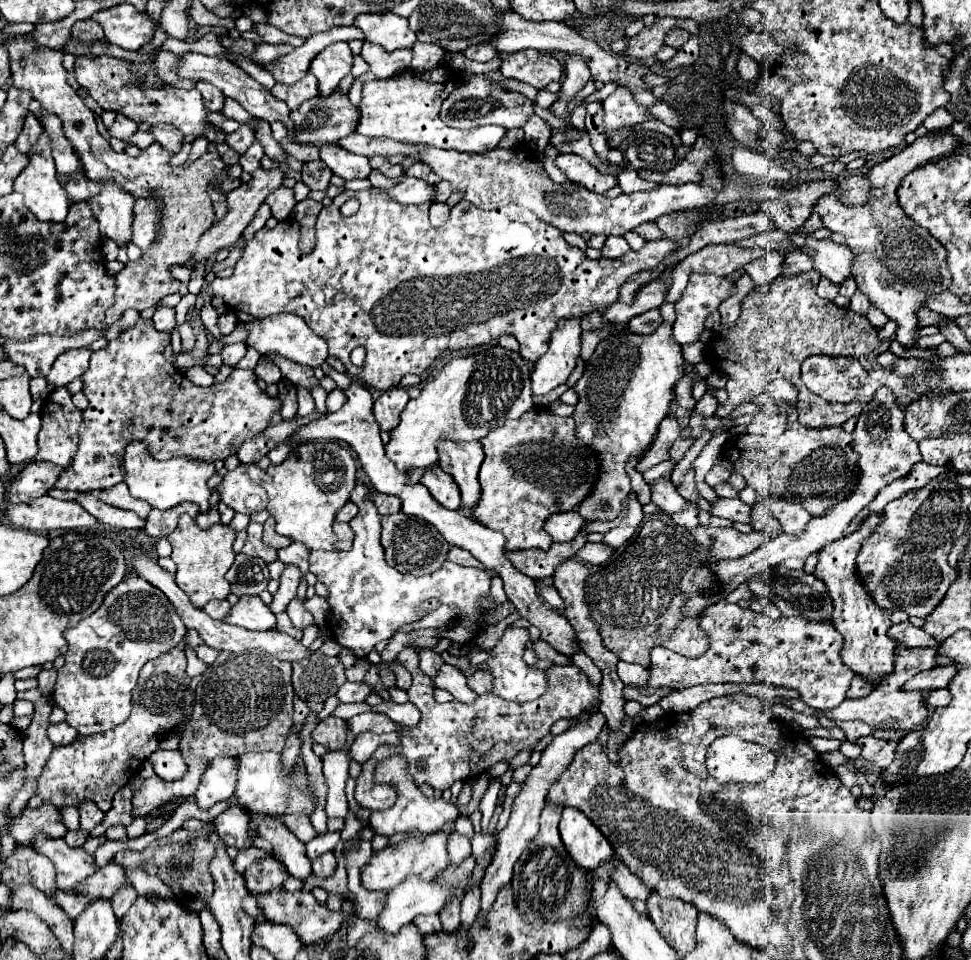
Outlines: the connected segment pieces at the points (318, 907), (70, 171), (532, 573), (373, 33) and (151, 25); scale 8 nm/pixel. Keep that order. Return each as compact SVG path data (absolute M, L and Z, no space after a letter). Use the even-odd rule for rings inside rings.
M278 890L278 892L270 892L270 894L264 894L264 896L258 896L258 904L264 910L268 920L272 920L276 924L292 926L296 930L296 934L304 940L304 944L318 942L318 940L330 940L340 930L342 922L346 920L342 910L334 912L334 910L328 910L326 904L318 904L310 890L298 890L298 892Z
M42 110L42 122L44 128L52 140L52 156L56 160L56 172L58 172L58 182L62 186L66 186L68 180L76 178L82 174L82 164L80 158L76 156L70 140L64 136L62 132L62 124L56 116L52 116L50 112Z
M578 534L574 540L570 542L554 542L550 546L550 550L542 550L542 548L530 548L530 550L518 550L518 552L510 552L510 560L512 564L526 576L530 578L546 578L552 576L554 570L568 558L576 556L576 552L586 544L586 534Z
M364 14L354 20L354 26L364 32L364 40L384 46L386 52L412 48L416 42L408 20L396 14Z
M132 4L100 10L92 18L102 24L106 40L124 50L140 50L144 44L152 42L154 32L160 26L148 12L138 12Z

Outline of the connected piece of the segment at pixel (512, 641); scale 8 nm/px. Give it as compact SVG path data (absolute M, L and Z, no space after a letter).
M508 626L502 634L502 638L498 640L498 644L494 648L488 650L490 658L486 660L486 672L494 678L494 688L492 688L492 694L504 698L504 700L512 700L512 702L530 702L530 700L538 700L544 690L546 690L546 672L536 668L536 666L530 666L522 660L522 654L526 650L526 644L530 642L530 634L528 630L524 628L514 628L514 626Z

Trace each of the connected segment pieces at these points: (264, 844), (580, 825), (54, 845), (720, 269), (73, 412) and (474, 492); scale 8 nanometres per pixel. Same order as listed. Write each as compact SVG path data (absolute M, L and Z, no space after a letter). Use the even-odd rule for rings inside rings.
M270 818L264 820L258 828L258 836L254 840L254 846L264 848L270 852L290 876L294 878L308 878L312 872L310 860L306 856L306 844L300 842L280 820Z
M564 808L560 836L572 860L584 870L594 870L602 860L614 854L606 836L576 808Z
M36 836L36 844L32 846L56 864L56 884L64 892L74 890L76 884L84 882L98 870L94 854L84 852L84 848L70 848L62 838L54 840L48 836Z
M718 244L718 246L702 248L694 256L682 260L672 270L672 282L668 288L666 302L676 302L682 296L682 292L688 284L690 272L730 276L736 268L742 268L744 264L748 264L748 262L752 262L764 254L766 254L764 248L736 248L732 244L726 244L726 246Z
M66 386L56 388L44 400L40 416L42 416L42 430L38 434L38 454L36 454L36 460L38 462L52 462L56 466L66 468L72 462L72 458L74 458L74 454L78 450L78 442L80 442L78 428L82 424L82 412L72 404L72 398L70 398L70 392L66 390Z
M440 440L440 444L436 446L440 454L438 466L444 472L448 472L460 488L460 494L462 494L460 512L466 518L472 518L472 512L482 498L482 490L478 484L478 472L484 460L482 444L480 442L452 444L448 440Z

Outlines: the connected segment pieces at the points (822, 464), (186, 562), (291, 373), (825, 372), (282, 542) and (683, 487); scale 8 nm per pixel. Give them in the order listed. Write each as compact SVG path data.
M788 422L784 434L778 438L756 436L756 434L732 436L724 444L722 454L732 464L732 472L740 474L746 480L746 484L756 490L758 496L772 496L772 498L784 498L784 500L794 498L812 516L822 516L828 508L846 500L856 490L858 478L860 478L860 466L858 466L858 456L852 446L852 438L848 438L848 432L842 426L806 428L800 422Z
M182 514L178 528L168 536L172 544L172 560L176 562L176 584L190 596L190 602L196 608L202 608L210 600L226 600L230 594L230 584L226 580L226 572L230 570L234 562L234 552L232 552L232 542L234 542L236 532L226 526L226 524L214 524L208 530L200 530L196 522L188 516Z
M268 354L268 358L274 360L274 364L282 372L282 376L286 380L290 380L294 386L304 386L304 388L312 390L314 386L320 384L320 380L314 376L312 368L304 368L302 364L292 364L292 360L284 360L282 356L276 356L276 354Z
M814 355L802 364L804 386L832 403L846 404L856 398L857 390L849 385L856 376L866 378L868 373L855 358Z
M270 516L266 522L264 522L264 544L266 546L272 546L272 548L276 548L276 550L280 550L280 548L286 548L286 546L290 546L290 542L292 540L288 540L286 536L280 536L280 534L276 534L274 532L274 518Z
M690 468L690 470L684 474L682 484L678 486L678 492L680 492L680 496L684 496L688 502L692 502L692 504L696 504L696 502L698 502L700 492L696 490L696 482L694 482L694 468Z

